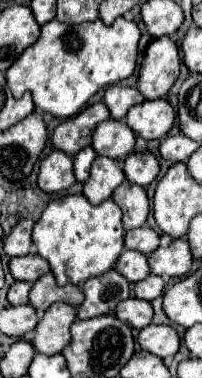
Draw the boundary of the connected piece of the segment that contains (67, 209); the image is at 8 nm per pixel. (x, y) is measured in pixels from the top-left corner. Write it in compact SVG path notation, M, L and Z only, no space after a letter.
M69 194L51 200L33 226L33 244L37 254L49 262L59 286L81 286L87 278L111 270L123 252L123 236L125 230L121 224L121 208L113 200L91 206L83 194Z

